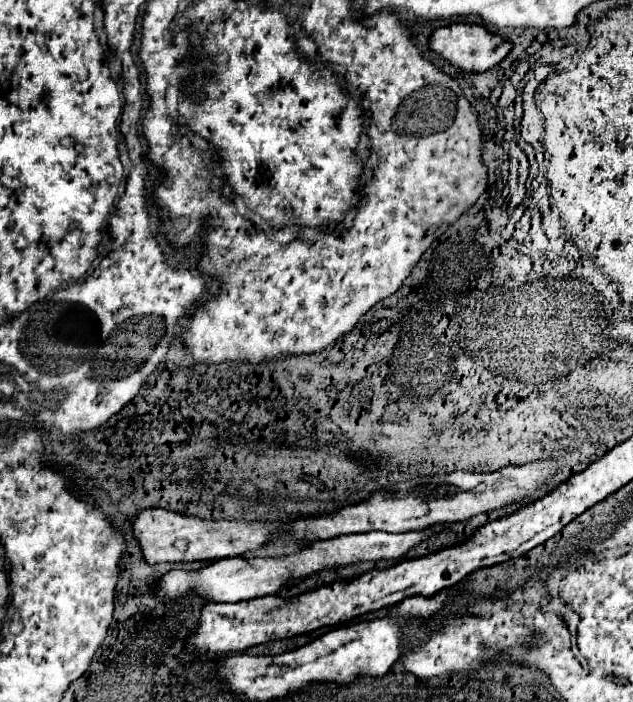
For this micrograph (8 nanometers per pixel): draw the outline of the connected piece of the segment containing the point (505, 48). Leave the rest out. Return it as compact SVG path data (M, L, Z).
M453 24L445 28L437 28L429 38L429 50L435 52L441 60L465 70L465 72L485 72L487 68L499 64L507 52L511 50L511 44L503 40L501 36L491 34L483 26L477 24Z

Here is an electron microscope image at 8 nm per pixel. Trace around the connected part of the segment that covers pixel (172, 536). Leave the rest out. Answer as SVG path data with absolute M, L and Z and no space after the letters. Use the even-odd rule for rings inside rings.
M161 508L141 510L131 518L131 532L137 538L141 552L149 564L161 564L161 562L175 564L175 562L219 560L229 556L241 556L269 542L273 530L275 530L273 526L263 526L263 524L245 524L245 522L227 522L227 520L209 522Z

